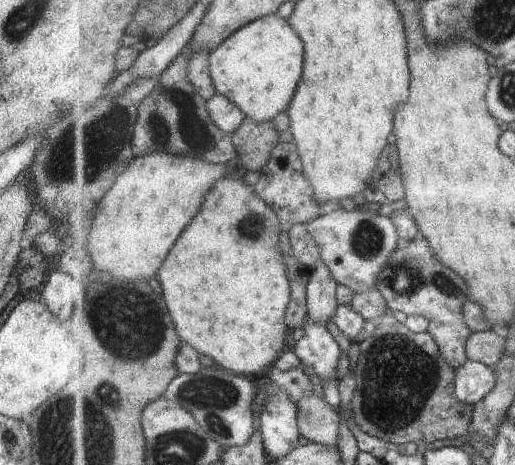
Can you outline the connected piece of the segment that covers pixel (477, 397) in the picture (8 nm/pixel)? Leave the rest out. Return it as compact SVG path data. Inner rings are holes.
M469 359L456 370L456 397L475 407L493 391L496 380L493 368Z

